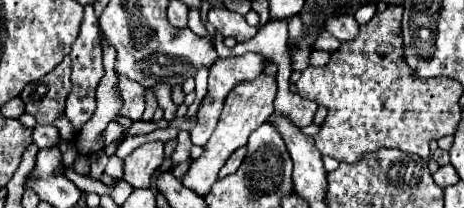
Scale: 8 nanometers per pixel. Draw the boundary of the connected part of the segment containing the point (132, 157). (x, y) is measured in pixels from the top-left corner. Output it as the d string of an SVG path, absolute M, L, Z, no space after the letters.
M162 141L140 145L124 159L124 181L136 189L148 189L152 185L150 177L162 165L162 161L164 161Z

